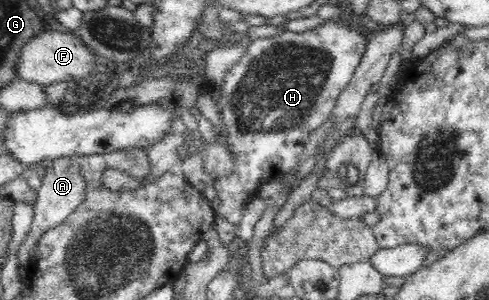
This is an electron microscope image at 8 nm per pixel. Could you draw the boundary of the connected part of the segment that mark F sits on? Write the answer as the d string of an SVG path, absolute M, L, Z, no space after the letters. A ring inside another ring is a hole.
M45 29L25 46L18 60L16 75L24 80L48 87L53 83L85 79L95 71L95 60L98 56L89 50L84 41L73 32L64 33Z

